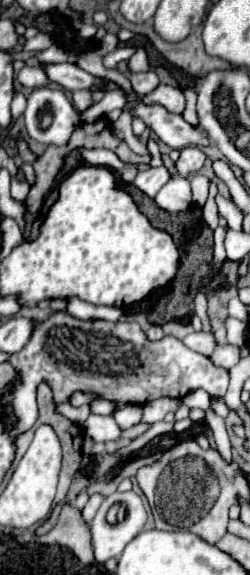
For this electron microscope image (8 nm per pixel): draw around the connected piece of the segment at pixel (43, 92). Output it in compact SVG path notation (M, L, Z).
M39 87L27 99L23 121L31 139L43 145L65 145L81 117L71 99L63 97L63 89Z

